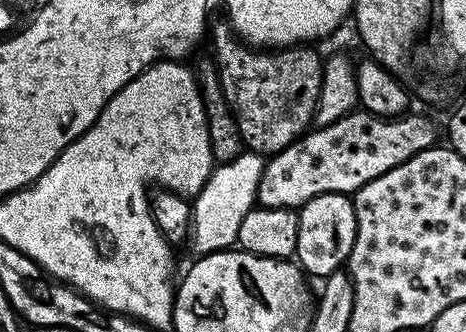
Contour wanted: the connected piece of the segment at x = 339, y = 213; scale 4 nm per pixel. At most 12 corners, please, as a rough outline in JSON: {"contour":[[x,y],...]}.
{"contour":[[319,194],[298,210],[295,261],[323,280],[352,254],[347,194]]}

